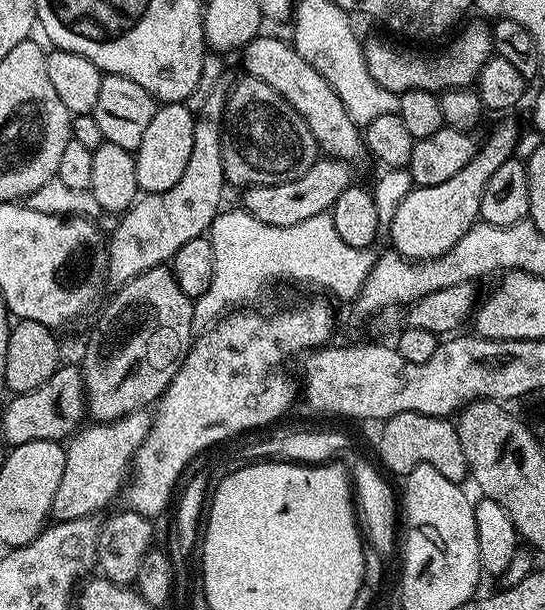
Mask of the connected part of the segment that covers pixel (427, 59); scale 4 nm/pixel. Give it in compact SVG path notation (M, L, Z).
M469 26L442 54L416 54L413 50L400 50L373 38L364 43L365 63L371 76L383 88L400 96L408 90L444 92L469 88L476 83L481 66L491 57L491 34L481 26Z

